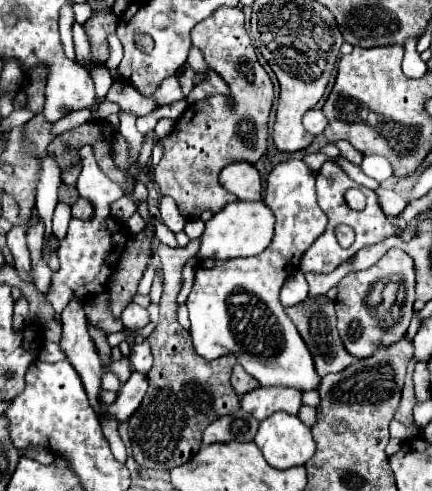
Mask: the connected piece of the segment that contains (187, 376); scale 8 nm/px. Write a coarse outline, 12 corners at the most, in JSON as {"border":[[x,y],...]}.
{"border":[[199,238],[157,242],[165,290],[147,396],[129,420],[141,468],[171,470],[209,422],[239,410],[221,368],[195,354],[177,294]]}

